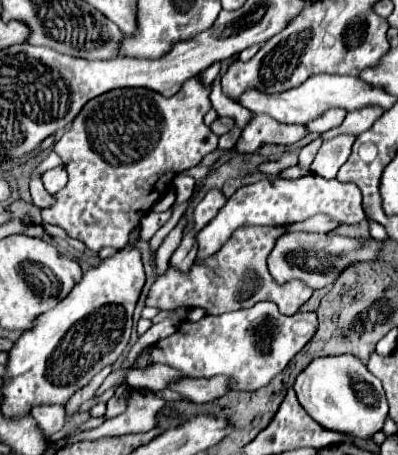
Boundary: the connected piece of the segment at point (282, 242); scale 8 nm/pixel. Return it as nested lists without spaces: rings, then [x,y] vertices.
[[[292,232],[292,234],[282,234],[282,238],[278,238],[272,254],[268,254],[268,270],[278,284],[290,280],[302,280],[306,282],[306,286],[316,290],[332,284],[346,266],[354,262],[374,260],[376,252],[378,252],[378,242],[374,238],[360,242],[356,238],[334,236],[334,234]]]

